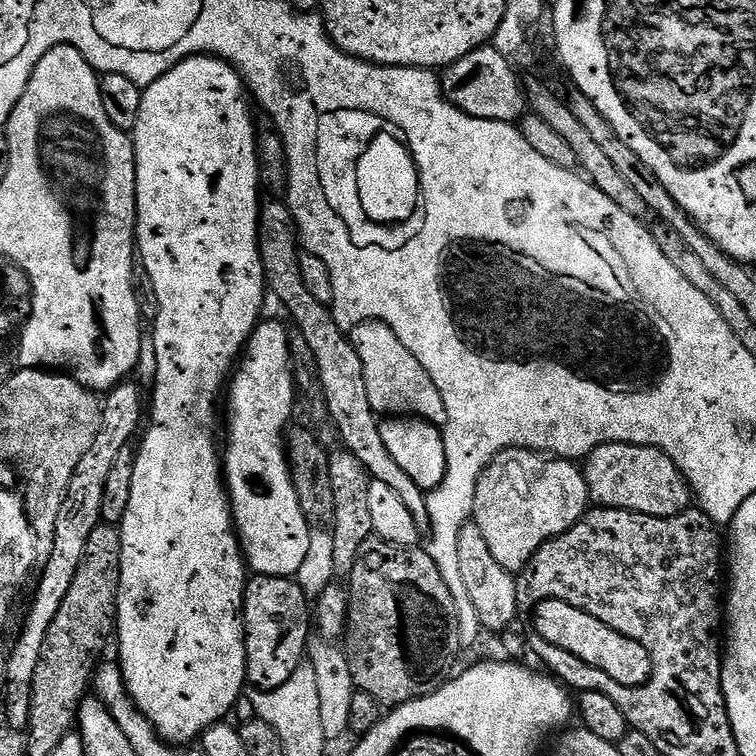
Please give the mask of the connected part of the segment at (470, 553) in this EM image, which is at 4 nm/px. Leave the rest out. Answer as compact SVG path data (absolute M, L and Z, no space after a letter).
M469 522L462 526L462 532L458 534L458 559L460 569L462 570L462 579L466 586L466 591L470 593L470 602L474 602L474 610L480 619L481 629L500 634L505 629L511 629L517 622L516 616L520 612L518 606L518 590L516 589L516 576L506 571L499 562L494 558L494 554L490 554L490 546L486 546L486 537L482 534L482 530L478 530L475 522Z

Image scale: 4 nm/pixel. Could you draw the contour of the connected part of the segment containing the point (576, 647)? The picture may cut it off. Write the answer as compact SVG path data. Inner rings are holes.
M547 600L534 609L536 616L535 635L546 638L554 646L574 654L582 662L602 670L602 674L610 674L614 682L618 682L623 688L640 688L647 684L652 676L652 659L646 650L634 638L626 638L618 630L606 626L606 622L598 622L594 614L586 614L586 610L578 610L570 606L570 602L561 600Z

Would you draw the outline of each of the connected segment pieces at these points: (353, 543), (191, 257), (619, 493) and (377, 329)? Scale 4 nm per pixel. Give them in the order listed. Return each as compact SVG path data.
M346 450L333 451L328 457L330 478L334 490L334 514L330 531L334 542L334 573L337 577L351 577L358 550L362 542L373 539L374 533L370 522L370 477L368 471Z
M207 54L202 56L189 56L187 60L180 61L178 66L171 68L166 74L162 74L162 78L155 80L149 88L143 89L144 97L142 98L142 110L138 110L138 122L135 128L132 129L130 135L132 145L136 147L136 246L138 249L138 260L146 266L146 270L150 274L150 282L154 282L154 294L156 295L156 315L154 323L156 329L152 332L152 352L156 355L156 385L152 388L152 421L148 424L148 429L144 432L144 441L140 444L140 452L135 453L136 461L134 462L134 483L130 485L130 506L126 506L126 514L124 520L118 526L120 529L120 537L122 538L122 558L120 559L120 593L116 599L116 631L115 639L120 639L120 657L118 663L120 672L124 676L124 685L128 687L130 698L138 706L138 710L148 719L149 722L156 728L156 733L167 740L173 746L188 746L193 742L199 741L207 728L211 728L213 724L219 724L225 719L224 716L236 704L236 699L241 699L242 693L246 688L248 679L248 655L246 654L246 646L244 645L244 621L242 613L244 611L244 586L246 583L246 561L243 551L240 546L240 541L236 535L236 529L232 523L232 506L226 491L224 483L224 469L222 467L222 448L221 445L216 445L216 403L221 403L222 397L226 392L226 385L229 383L230 377L237 367L238 361L244 351L244 346L252 336L253 330L262 319L260 306L266 297L266 281L264 279L264 267L262 266L262 258L260 257L260 209L262 207L262 189L260 187L260 171L258 170L258 158L256 157L256 126L254 123L254 115L248 109L250 105L249 97L246 95L246 89L243 79L239 72L232 65L227 64L225 60L219 60L216 56Z
M603 444L586 457L582 471L591 503L601 508L621 508L647 516L676 516L689 511L694 500L688 481L660 448L641 444Z
M367 320L351 329L350 339L354 350L358 350L358 358L362 358L362 374L366 374L366 394L370 398L370 406L377 414L384 416L417 416L431 424L443 426L448 423L446 406L442 402L442 394L438 394L438 386L422 370L422 362L398 342L398 334L390 330L388 324L381 320Z

